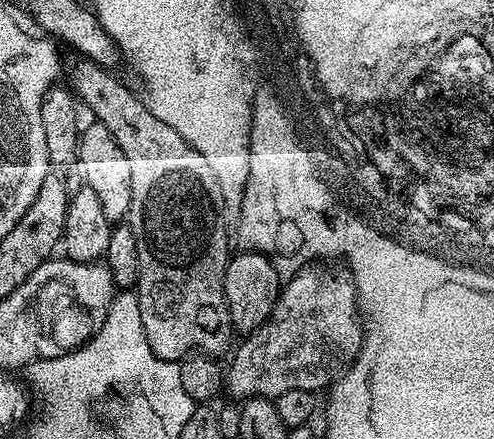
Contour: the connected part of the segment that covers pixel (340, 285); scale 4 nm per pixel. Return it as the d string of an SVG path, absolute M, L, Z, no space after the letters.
M303 268L298 271L289 279L290 282L281 287L276 304L272 308L272 312L268 316L266 322L261 322L258 329L249 331L245 335L246 338L242 343L237 346L233 351L234 359L230 362L230 367L227 365L224 370L224 390L228 395L238 398L234 400L245 400L247 398L268 398L271 400L277 400L284 392L292 392L293 390L308 390L311 392L319 392L318 390L325 391L327 388L334 385L347 370L353 367L354 361L358 359L358 353L362 350L362 343L364 341L364 319L360 313L360 307L358 304L358 292L354 289L353 281L349 277L346 278L342 274L333 274L330 270L310 270L314 268Z

